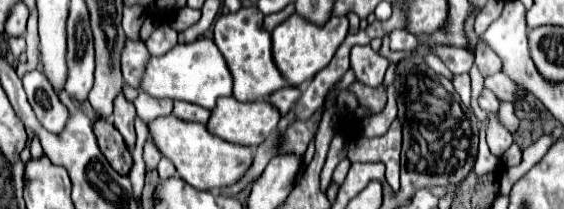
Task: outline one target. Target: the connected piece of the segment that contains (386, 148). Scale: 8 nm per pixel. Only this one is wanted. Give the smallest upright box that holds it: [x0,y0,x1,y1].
[349,121,401,192]

